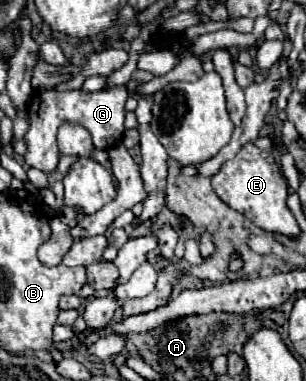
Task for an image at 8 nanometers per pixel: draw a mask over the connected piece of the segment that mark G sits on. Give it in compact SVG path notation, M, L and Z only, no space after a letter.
M111 85L111 87L99 89L99 91L85 91L83 87L79 87L79 89L67 89L67 91L37 93L27 107L29 131L23 137L23 141L27 145L25 163L29 167L37 167L45 173L53 173L57 169L57 163L61 157L59 147L57 147L57 131L67 121L73 121L73 123L79 123L81 127L85 127L91 133L93 145L97 149L107 149L113 143L119 143L125 133L123 119L125 119L127 97L129 97L127 85Z

